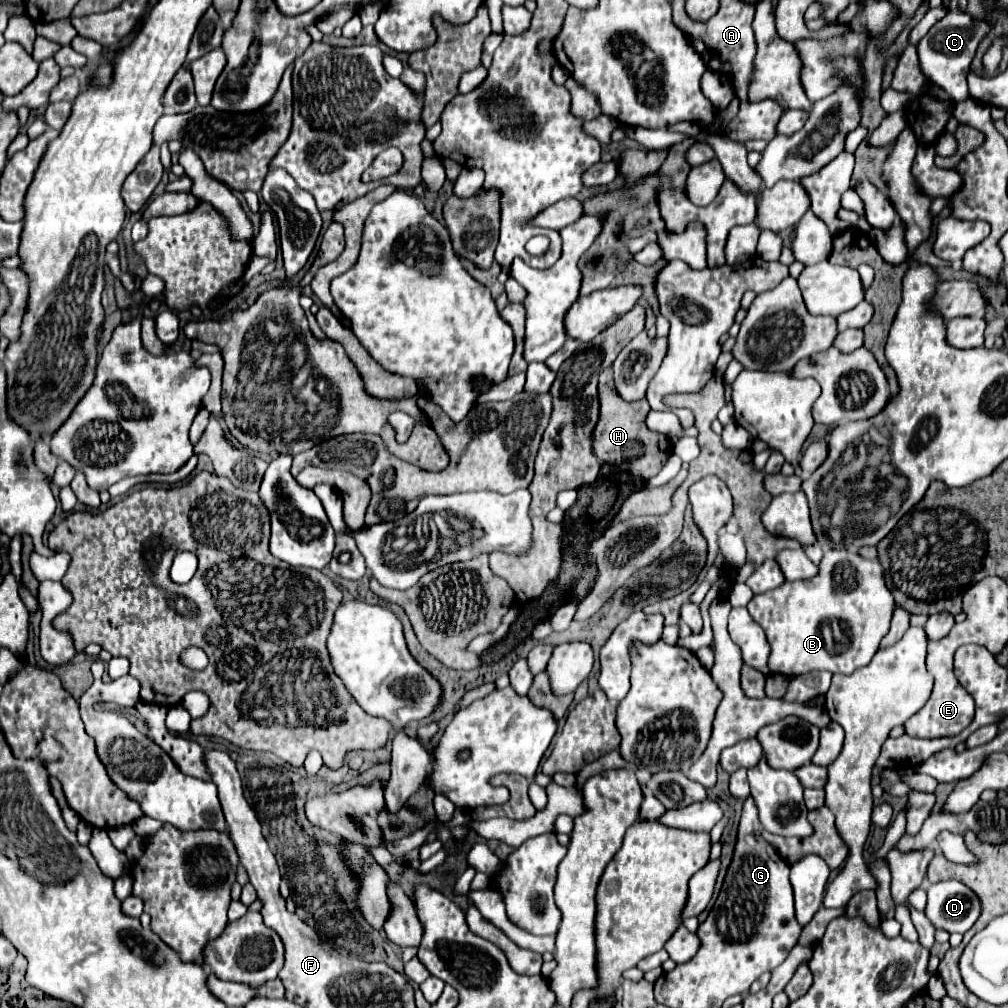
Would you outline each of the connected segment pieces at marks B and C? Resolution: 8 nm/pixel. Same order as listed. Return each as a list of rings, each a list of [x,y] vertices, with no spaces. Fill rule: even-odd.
[[[826,551],[820,573],[812,581],[786,581],[780,589],[754,595],[748,611],[766,631],[772,647],[768,665],[772,673],[796,677],[808,671],[846,673],[868,665],[890,629],[896,603],[884,581],[878,559],[864,559],[856,551]]]
[[[960,10],[949,11],[942,19],[938,21],[924,39],[920,39],[918,43],[918,55],[920,55],[920,67],[924,71],[924,75],[940,85],[954,103],[966,101],[970,99],[968,93],[968,85],[966,85],[966,73],[970,69],[970,63],[976,55],[978,45],[982,43],[982,39],[990,33],[992,25],[988,19],[978,21],[973,19],[969,14]]]

